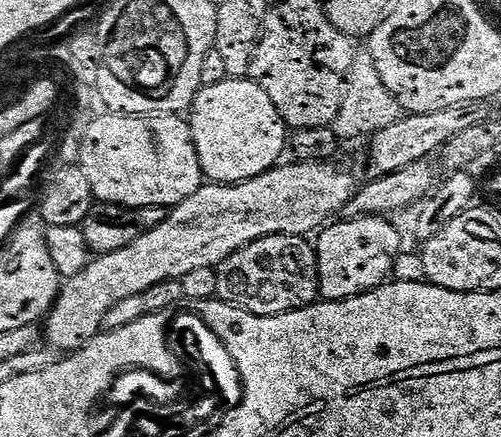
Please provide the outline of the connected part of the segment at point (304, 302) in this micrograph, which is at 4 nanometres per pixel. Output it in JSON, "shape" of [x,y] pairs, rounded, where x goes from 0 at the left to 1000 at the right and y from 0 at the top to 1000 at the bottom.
{"shape":[[[551,535],[509,549],[453,586],[429,616],[437,641],[433,682],[517,723],[603,709],[637,682],[633,574],[627,556],[599,535]]]}

